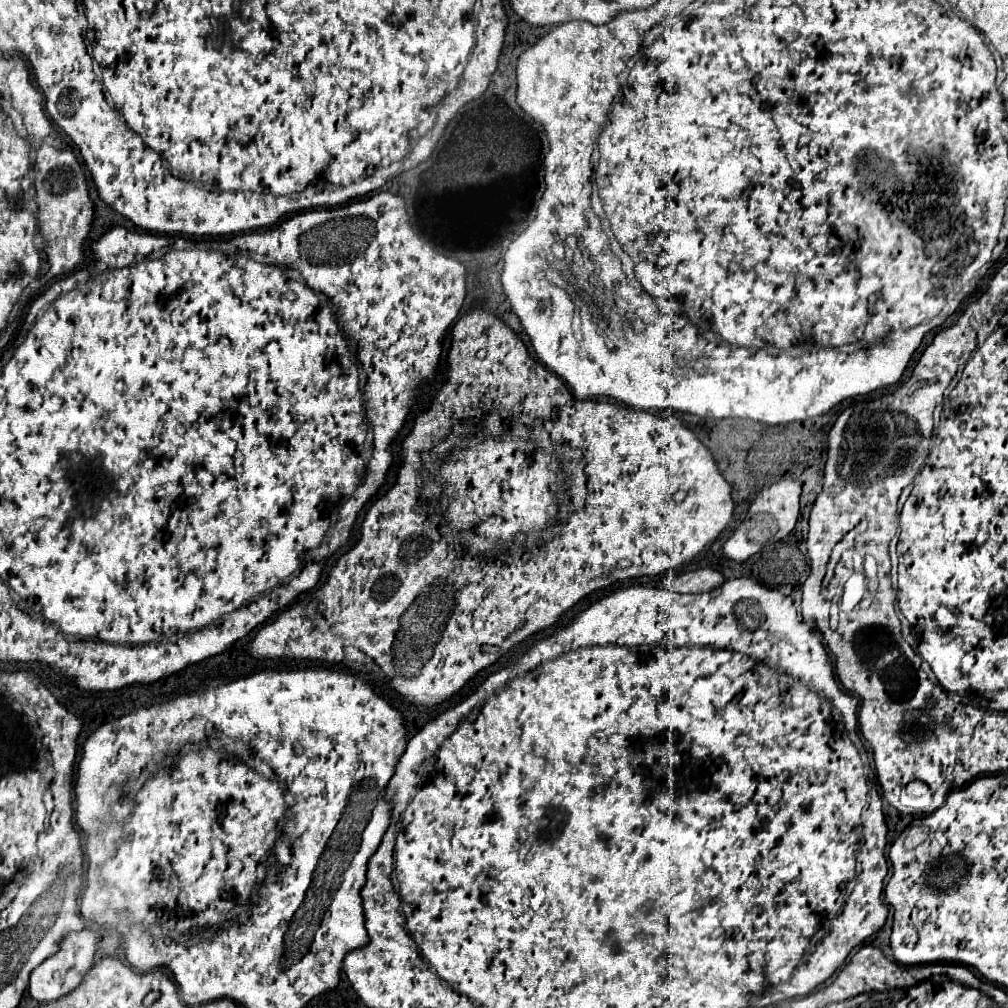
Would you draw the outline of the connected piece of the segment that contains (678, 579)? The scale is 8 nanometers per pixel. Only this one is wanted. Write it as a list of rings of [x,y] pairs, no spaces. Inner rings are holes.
[[[702,568],[696,572],[686,572],[686,574],[667,575],[662,579],[660,587],[666,587],[680,592],[680,594],[692,594],[692,592],[704,592],[712,590],[712,586],[718,586],[724,580],[724,576],[716,570]]]

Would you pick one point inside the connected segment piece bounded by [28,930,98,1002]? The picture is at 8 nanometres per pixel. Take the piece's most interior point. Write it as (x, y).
(55, 977)

